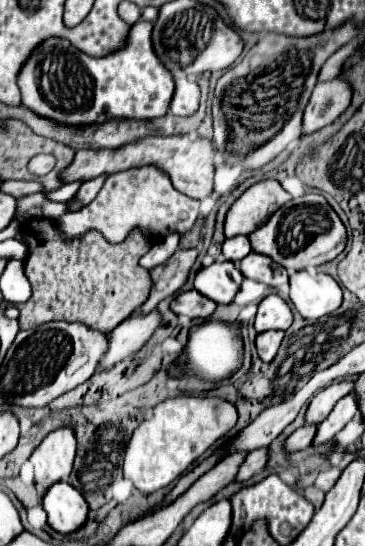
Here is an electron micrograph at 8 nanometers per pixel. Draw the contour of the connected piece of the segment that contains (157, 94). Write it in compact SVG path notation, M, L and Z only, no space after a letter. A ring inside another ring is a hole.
M137 20L125 44L111 52L109 56L89 56L79 48L73 48L67 40L49 38L43 40L29 56L29 60L21 66L17 74L17 86L21 88L23 104L39 116L47 116L65 124L91 124L99 122L101 118L159 118L169 110L169 102L173 96L173 76L171 72L157 60L153 46L151 46L151 28L153 22Z

